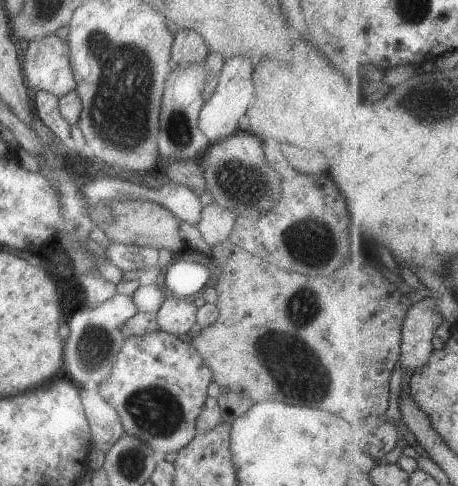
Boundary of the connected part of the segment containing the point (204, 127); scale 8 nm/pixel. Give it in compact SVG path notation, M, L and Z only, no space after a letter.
M233 56L224 61L215 92L204 101L198 114L199 130L205 134L210 144L235 134L239 129L237 126L239 119L245 115L247 108L251 108L254 98L251 70L252 64L245 56Z

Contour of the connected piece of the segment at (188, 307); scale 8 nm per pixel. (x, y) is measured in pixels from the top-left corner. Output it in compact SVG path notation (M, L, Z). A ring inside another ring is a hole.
M179 297L164 298L155 316L158 329L175 336L190 334L196 324L195 305Z

